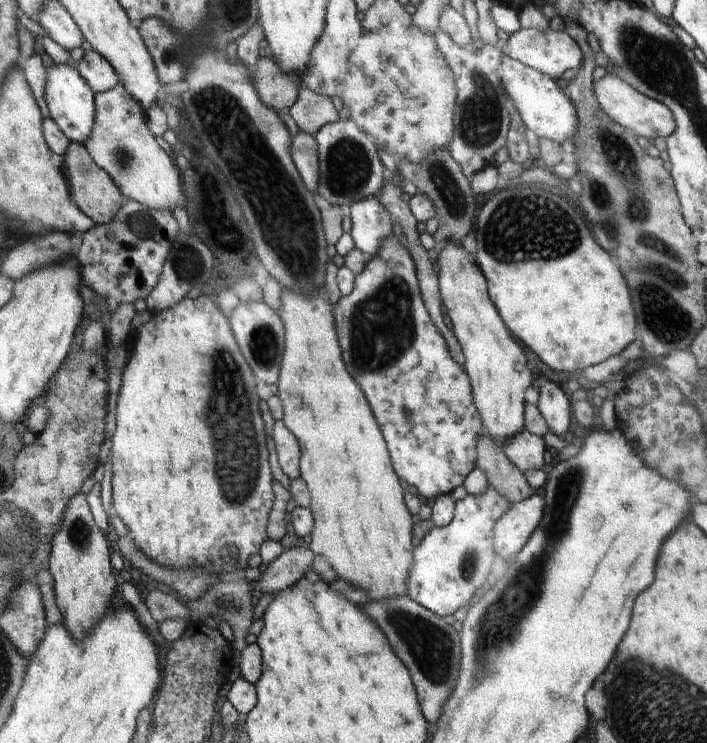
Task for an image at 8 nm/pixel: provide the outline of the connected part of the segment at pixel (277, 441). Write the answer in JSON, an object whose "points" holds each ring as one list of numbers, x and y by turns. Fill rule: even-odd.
{"points":[[276,421,272,427,272,438,277,450,277,459,282,472,294,482,299,483,300,470,298,470,298,460,300,460,300,448,294,435,284,426,283,421]]}

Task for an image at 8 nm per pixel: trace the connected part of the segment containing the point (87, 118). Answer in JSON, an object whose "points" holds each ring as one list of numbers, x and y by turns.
{"points":[[54,62,54,65,48,68,45,90,51,117,68,134,68,138,72,142,87,146,88,140,92,138,92,133,95,130,98,116,95,88,88,84,88,81,80,74,80,69,76,66]]}

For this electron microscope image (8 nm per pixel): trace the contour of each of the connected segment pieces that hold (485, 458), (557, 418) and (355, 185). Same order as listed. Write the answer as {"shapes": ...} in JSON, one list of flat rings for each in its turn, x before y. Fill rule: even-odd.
{"shapes":[[[487,434,479,444,479,466,488,476,490,486,508,497,512,506,535,493,520,468,510,462,501,445]],[[547,380,540,382,537,407,550,431,559,437,566,434,573,415,566,394,555,383]],[[354,120,328,122,315,134,319,148,318,194,329,206,347,209,352,204,378,196,384,188,384,166,374,146,374,138,358,128]]]}

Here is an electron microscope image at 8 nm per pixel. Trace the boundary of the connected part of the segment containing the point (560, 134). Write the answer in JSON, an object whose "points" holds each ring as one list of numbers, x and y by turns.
{"points":[[502,54,498,72,500,80,503,82,505,91,509,94,513,106,518,110,520,120,524,126,538,136,563,144,563,142,574,142,576,132,579,130,579,116,575,105,563,89,544,73,536,72,535,68,522,64,510,56]]}

